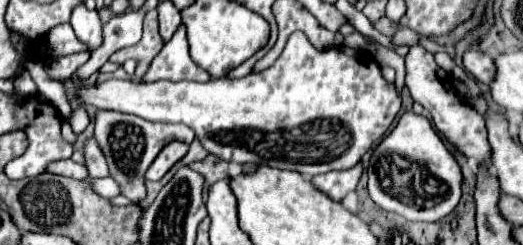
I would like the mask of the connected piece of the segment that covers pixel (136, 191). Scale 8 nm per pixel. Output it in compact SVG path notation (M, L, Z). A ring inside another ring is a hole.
M100 110L98 116L96 116L96 140L98 140L98 146L102 148L102 152L108 160L112 178L122 188L122 194L126 198L130 198L134 204L140 204L146 196L144 172L154 162L158 152L168 142L186 142L186 144L190 144L194 140L194 134L192 134L192 130L188 130L188 126L148 122L148 120L142 120L142 118L132 116L132 114Z

